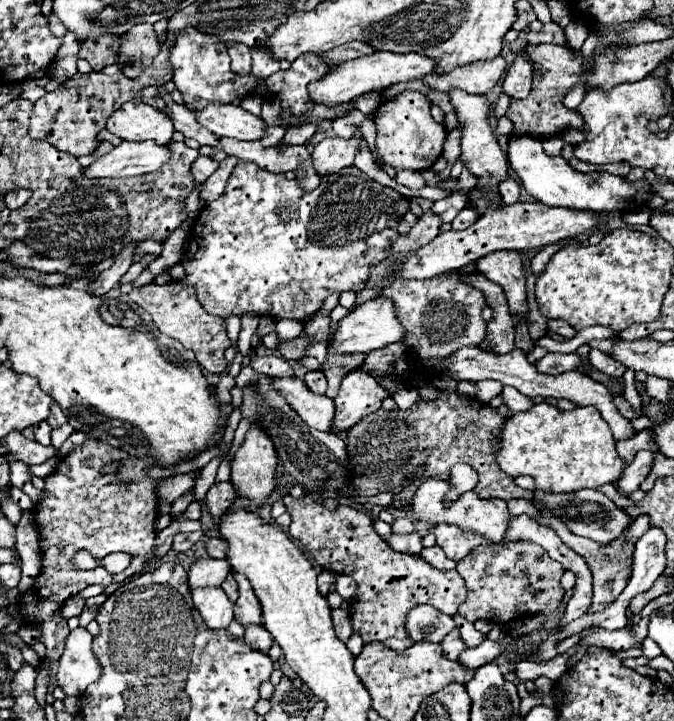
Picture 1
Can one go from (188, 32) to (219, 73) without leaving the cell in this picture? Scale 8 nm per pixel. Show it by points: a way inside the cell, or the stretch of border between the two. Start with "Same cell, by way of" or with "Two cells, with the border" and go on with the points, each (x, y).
Same cell, by way of (196, 55)

